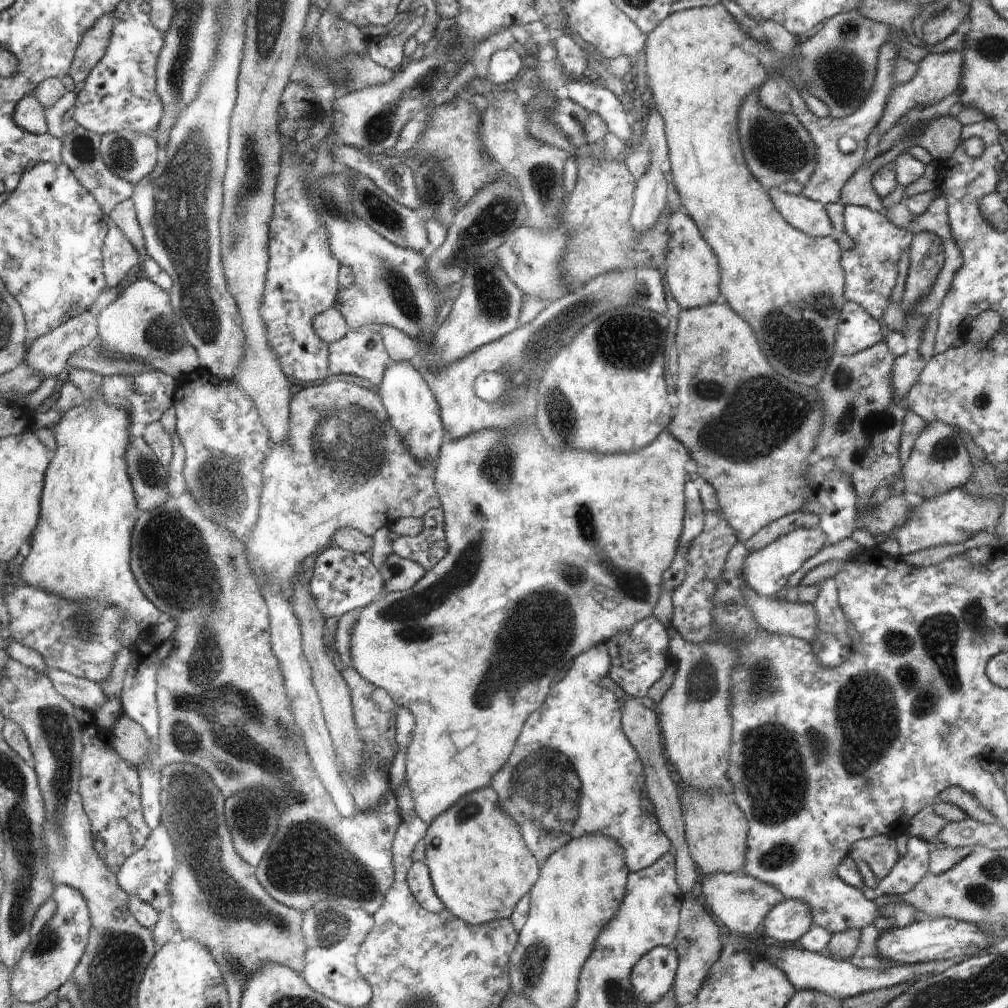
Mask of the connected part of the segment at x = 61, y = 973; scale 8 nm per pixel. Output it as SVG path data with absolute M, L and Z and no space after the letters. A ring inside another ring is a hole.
M58 885L51 897L56 903L52 918L33 938L29 948L23 953L21 962L12 970L9 980L12 996L25 1003L40 1002L52 991L60 990L74 975L77 964L81 962L85 948L89 944L92 917L88 902L82 893L71 886Z

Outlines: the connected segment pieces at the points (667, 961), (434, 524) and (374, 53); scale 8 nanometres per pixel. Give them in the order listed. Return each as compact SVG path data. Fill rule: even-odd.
M651 946L648 954L644 956L633 968L631 975L633 992L639 1004L643 1007L652 1007L662 999L676 985L677 966L680 958L673 946Z
M441 508L430 509L421 518L424 526L416 536L395 536L393 552L403 559L417 562L429 571L447 555L445 516Z
M424 13L408 19L409 25L404 28L402 33L393 38L390 36L369 38L367 46L368 56L383 67L400 68L400 64L402 64L405 56L403 51L404 44L410 37L415 36L415 32L422 26L424 19Z

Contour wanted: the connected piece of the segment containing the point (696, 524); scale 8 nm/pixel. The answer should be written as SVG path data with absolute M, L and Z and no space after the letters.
M699 482L686 483L686 500L685 532L681 536L680 547L688 548L691 542L705 530L706 512L701 500Z

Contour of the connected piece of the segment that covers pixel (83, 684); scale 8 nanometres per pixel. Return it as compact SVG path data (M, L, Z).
M48 668L48 670L54 688L66 697L66 700L78 705L79 709L94 714L106 702L107 696L98 683L65 670L57 668Z

